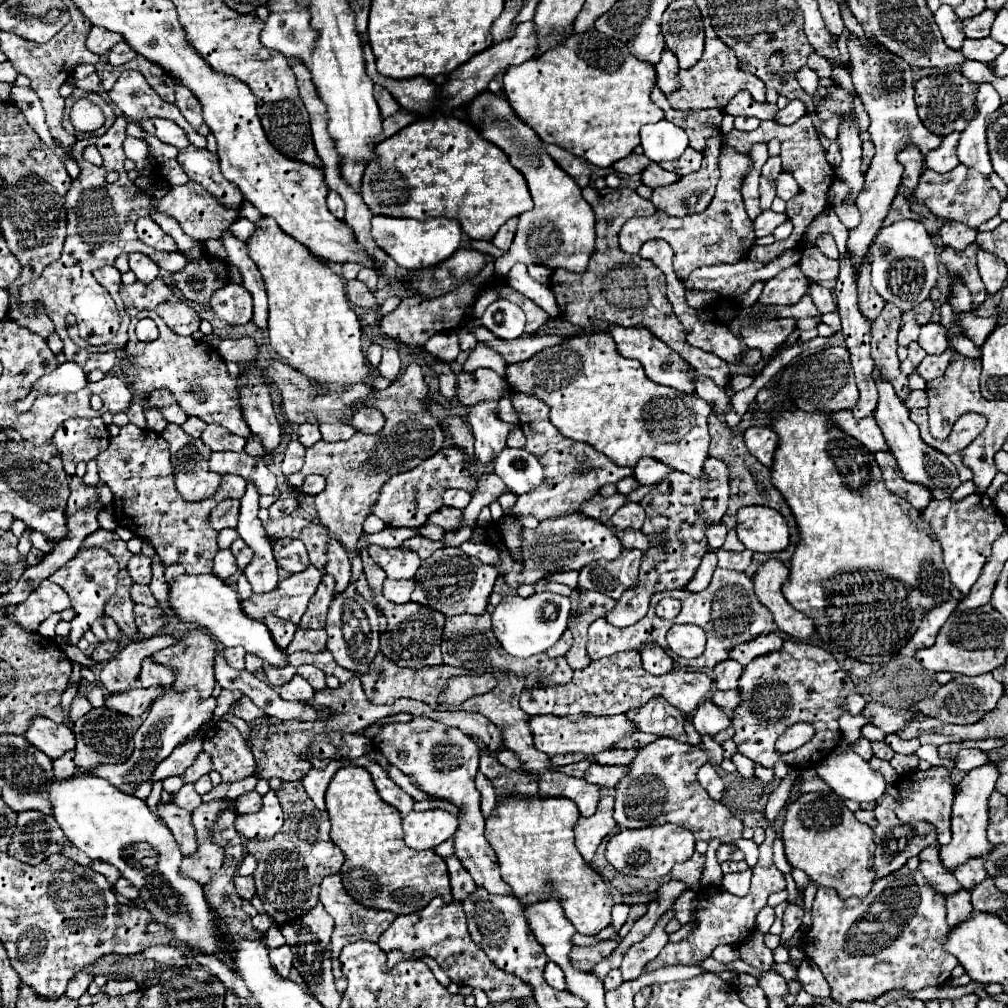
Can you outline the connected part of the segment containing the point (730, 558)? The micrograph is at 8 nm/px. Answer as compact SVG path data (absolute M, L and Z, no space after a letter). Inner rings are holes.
M716 550L718 554L718 566L726 568L726 570L738 570L744 572L746 566L752 562L752 552L744 550L744 552L724 552L724 550Z

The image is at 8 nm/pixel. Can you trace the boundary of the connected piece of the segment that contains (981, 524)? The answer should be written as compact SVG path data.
M972 494L960 502L952 500L932 500L922 512L922 520L932 524L932 530L938 534L938 540L944 550L944 564L950 572L952 584L968 596L970 588L976 584L982 566L986 564L992 542L1006 532L1004 520L1000 518L994 502L986 494Z

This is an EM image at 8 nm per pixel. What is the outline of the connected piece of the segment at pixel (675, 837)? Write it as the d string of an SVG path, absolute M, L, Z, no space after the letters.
M674 824L648 826L640 830L622 830L610 838L606 846L606 860L620 874L642 876L642 878L662 878L672 870L674 864L680 864L694 854L694 842L696 840L692 832Z

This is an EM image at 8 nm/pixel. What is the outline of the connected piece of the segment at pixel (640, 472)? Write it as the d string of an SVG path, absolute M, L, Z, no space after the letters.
M642 458L634 468L634 478L640 484L650 486L650 484L658 484L660 480L664 480L670 472L672 472L672 468L668 468L666 464L652 460L652 458Z

